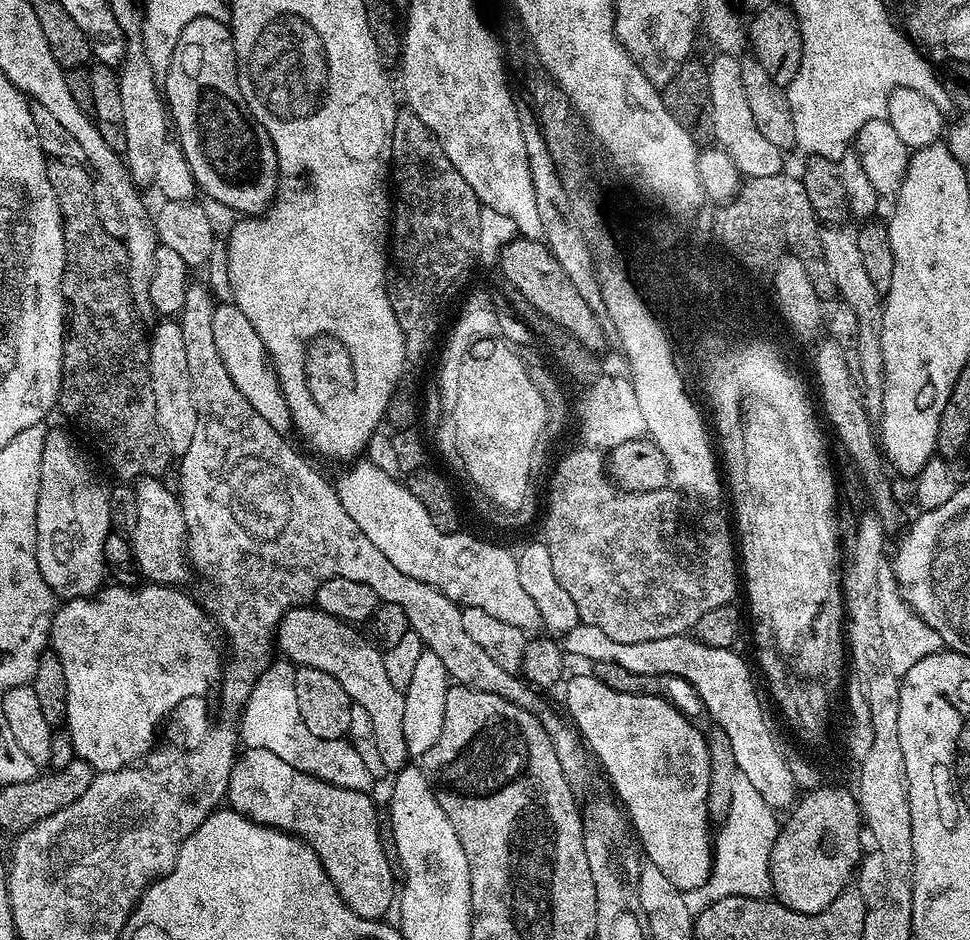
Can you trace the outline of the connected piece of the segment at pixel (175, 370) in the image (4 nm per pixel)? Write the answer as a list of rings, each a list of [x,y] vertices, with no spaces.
[[[164,318],[159,322],[161,324],[150,332],[148,342],[150,386],[154,390],[158,426],[164,431],[164,437],[173,457],[179,458],[186,454],[186,450],[190,450],[190,442],[194,438],[194,426],[198,426],[198,414],[194,410],[190,370],[186,363],[186,346],[182,339],[182,330],[175,319]]]

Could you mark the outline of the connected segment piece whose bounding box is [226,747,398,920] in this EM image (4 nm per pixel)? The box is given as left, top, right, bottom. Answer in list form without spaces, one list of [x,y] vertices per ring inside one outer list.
[[[245,747],[243,751],[244,753],[239,753],[236,756],[236,765],[232,767],[232,773],[230,774],[226,797],[230,807],[235,812],[243,814],[243,816],[249,816],[254,822],[276,828],[280,832],[288,832],[292,836],[297,836],[300,840],[306,840],[308,845],[314,850],[314,854],[318,854],[318,858],[322,862],[326,874],[334,882],[334,886],[338,890],[338,894],[346,902],[346,906],[350,906],[350,910],[354,910],[354,914],[358,914],[367,920],[384,920],[390,910],[390,902],[397,899],[398,888],[397,885],[392,885],[395,884],[394,878],[390,874],[390,862],[386,862],[386,854],[384,853],[385,841],[383,839],[380,840],[380,820],[376,817],[376,804],[371,800],[373,797],[367,792],[346,790],[342,786],[334,786],[330,782],[322,782],[302,770],[294,770],[294,766],[290,766],[290,762],[282,762],[282,758],[278,758],[278,754],[270,754],[270,750]]]

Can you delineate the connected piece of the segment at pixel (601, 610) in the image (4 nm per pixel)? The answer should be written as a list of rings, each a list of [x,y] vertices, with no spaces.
[[[588,450],[583,451],[572,452],[569,456],[562,457],[557,462],[556,469],[551,469],[552,481],[546,486],[546,492],[552,497],[551,512],[549,512],[550,528],[542,536],[546,550],[550,550],[550,562],[554,565],[554,578],[562,582],[562,590],[566,590],[566,594],[570,594],[570,599],[574,601],[574,606],[578,606],[580,623],[598,626],[598,630],[602,630],[602,634],[606,634],[606,638],[614,642],[623,644],[650,642],[658,638],[670,638],[691,633],[695,624],[702,618],[702,614],[707,614],[710,610],[715,610],[723,604],[732,604],[736,600],[734,598],[736,596],[736,576],[738,580],[738,552],[734,547],[734,536],[730,531],[729,521],[727,524],[726,521],[719,520],[716,516],[704,516],[700,524],[691,528],[690,525],[680,521],[680,512],[676,509],[676,500],[671,496],[673,495],[671,491],[626,492],[611,482],[592,484],[593,453]]]

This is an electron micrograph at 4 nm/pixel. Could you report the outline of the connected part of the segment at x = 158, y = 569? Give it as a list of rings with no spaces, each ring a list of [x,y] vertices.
[[[148,482],[145,488],[136,488],[138,522],[130,530],[132,556],[139,575],[145,581],[180,586],[190,573],[186,518],[182,514],[179,495],[160,483],[164,482]]]

